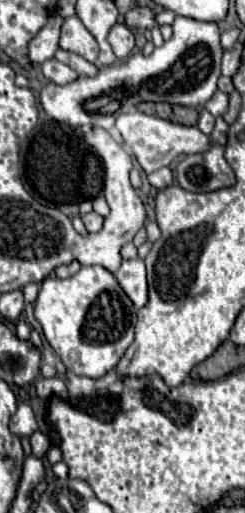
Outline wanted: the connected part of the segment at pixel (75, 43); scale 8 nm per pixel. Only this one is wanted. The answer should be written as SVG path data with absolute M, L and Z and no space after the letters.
M77 16L65 18L63 28L61 28L59 46L67 52L75 52L83 56L87 62L97 62L97 54L99 54L97 42Z

